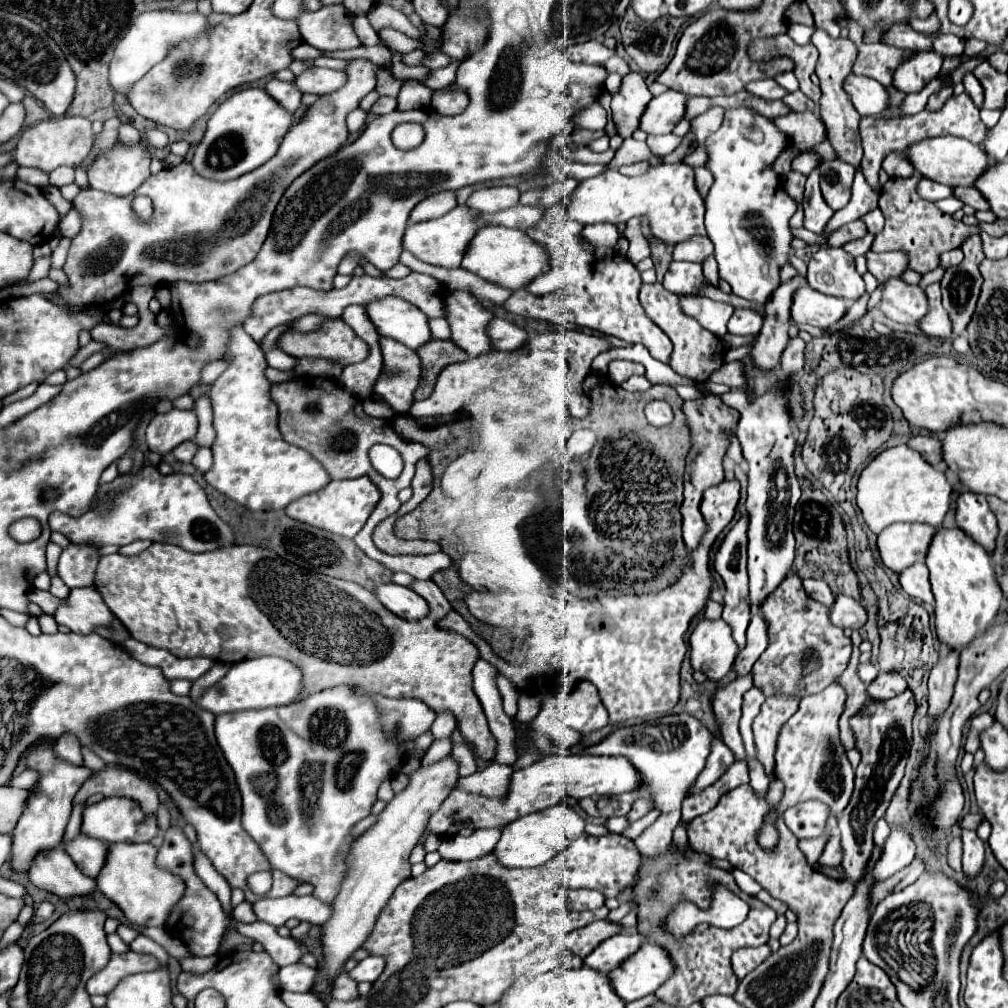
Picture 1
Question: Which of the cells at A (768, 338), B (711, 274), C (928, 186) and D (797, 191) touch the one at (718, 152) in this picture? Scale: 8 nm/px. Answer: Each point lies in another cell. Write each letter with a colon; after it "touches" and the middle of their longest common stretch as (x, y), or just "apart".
A: touches (771, 292)
B: touches (717, 265)
C: apart
D: touches (785, 191)

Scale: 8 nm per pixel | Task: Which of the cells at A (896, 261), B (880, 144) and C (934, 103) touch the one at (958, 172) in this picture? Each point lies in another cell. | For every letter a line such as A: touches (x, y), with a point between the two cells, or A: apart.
A: apart
B: touches (944, 136)
C: apart

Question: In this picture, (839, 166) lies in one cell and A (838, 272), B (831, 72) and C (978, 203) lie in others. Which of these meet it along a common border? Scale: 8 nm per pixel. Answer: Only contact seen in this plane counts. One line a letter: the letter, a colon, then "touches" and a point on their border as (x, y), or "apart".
A: apart
B: touches (846, 161)
C: apart

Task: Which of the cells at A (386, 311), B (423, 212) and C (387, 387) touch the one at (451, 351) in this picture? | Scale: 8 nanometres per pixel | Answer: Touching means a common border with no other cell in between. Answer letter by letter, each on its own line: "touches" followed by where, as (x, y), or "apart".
A: touches (423, 344)
B: apart
C: touches (419, 376)

